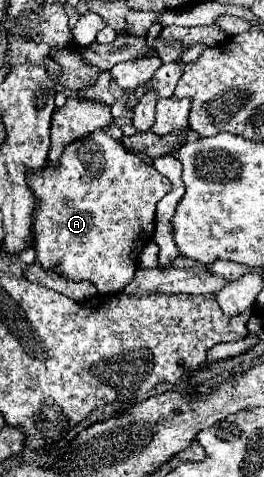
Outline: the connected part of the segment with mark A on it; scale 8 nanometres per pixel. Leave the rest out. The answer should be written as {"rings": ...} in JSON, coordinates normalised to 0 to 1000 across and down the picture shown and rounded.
{"rings":[[[367,273],[307,289],[231,327],[231,348],[178,348],[110,369],[110,386],[148,411],[133,444],[133,528],[170,566],[193,566],[254,587],[330,587],[360,595],[375,616],[436,616],[489,595],[519,570],[519,537],[549,507],[572,507],[587,478],[587,432],[648,403],[648,382],[610,369],[572,344],[549,344],[511,323],[496,327],[443,294],[413,289],[398,273]]]}

